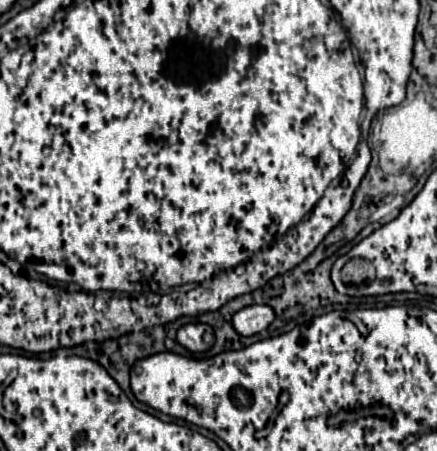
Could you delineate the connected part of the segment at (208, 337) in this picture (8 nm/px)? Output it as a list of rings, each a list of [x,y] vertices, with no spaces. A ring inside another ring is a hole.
[[[184,324],[178,330],[178,342],[188,348],[190,352],[206,352],[214,344],[214,332],[208,324]]]

